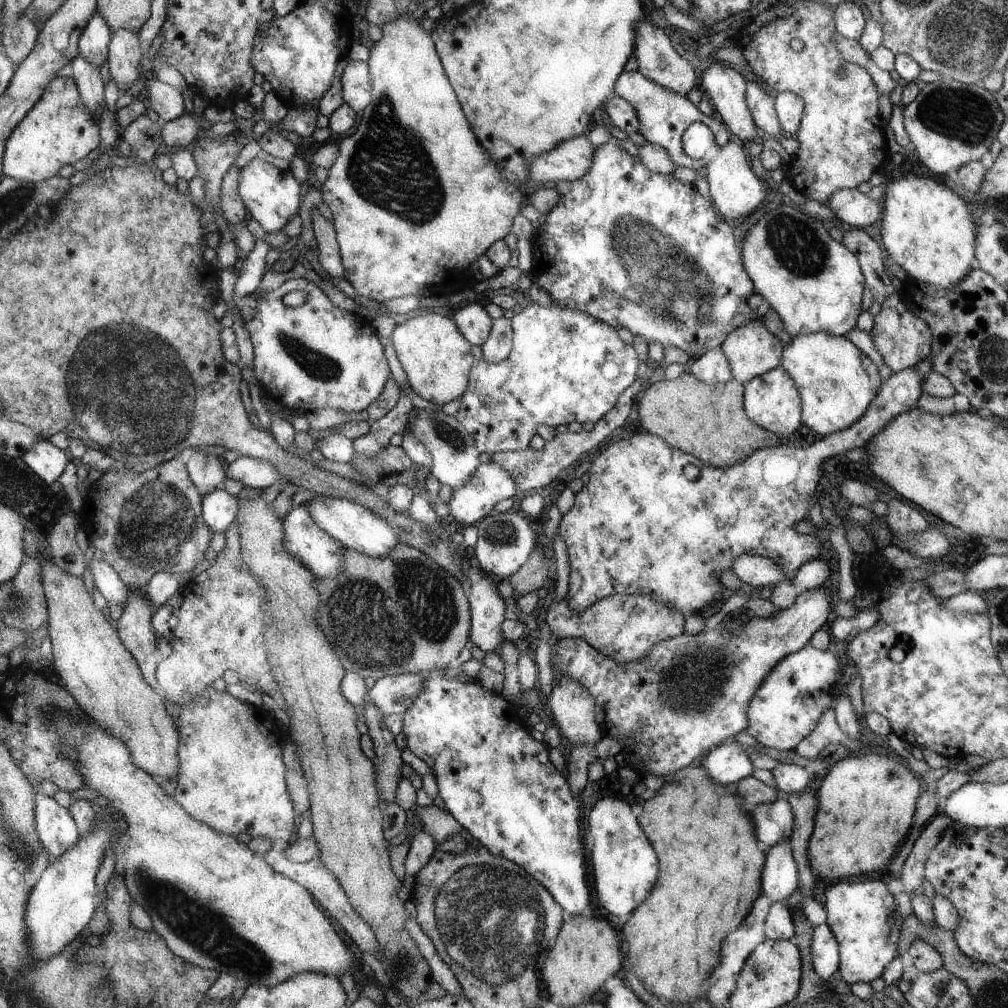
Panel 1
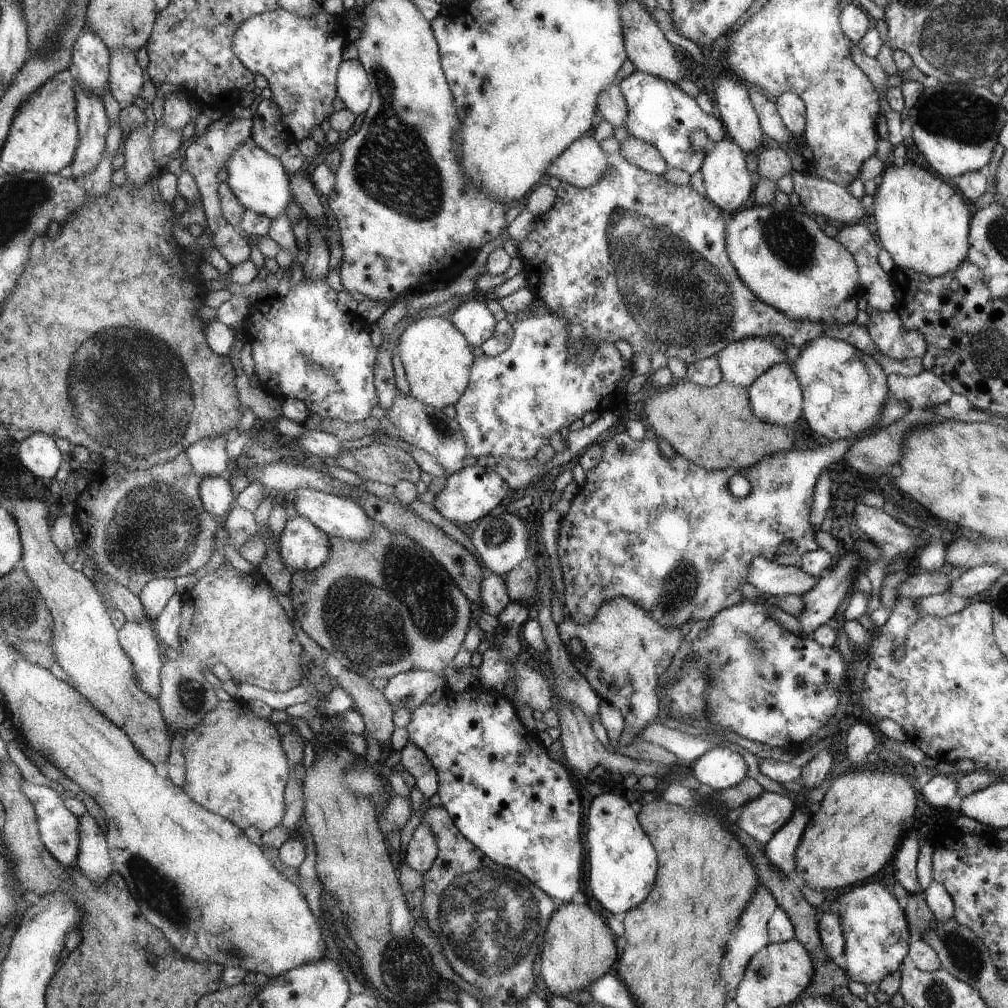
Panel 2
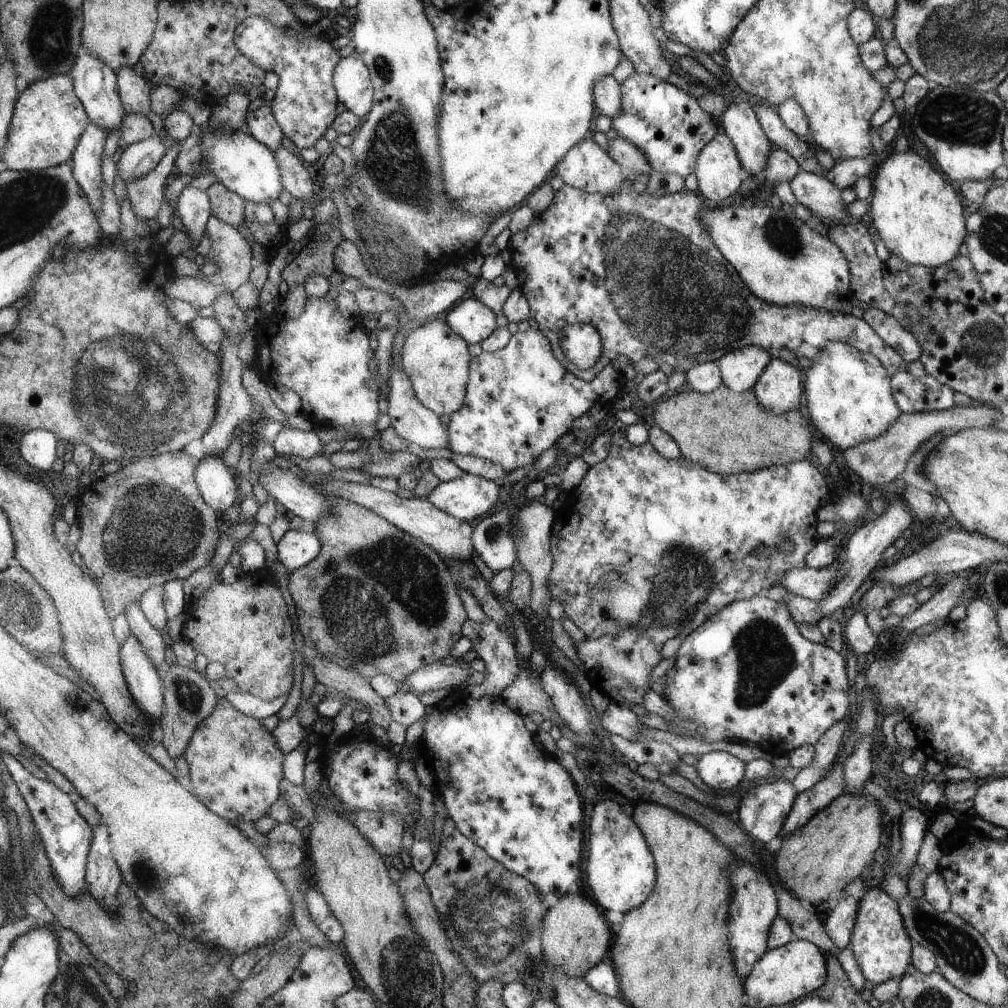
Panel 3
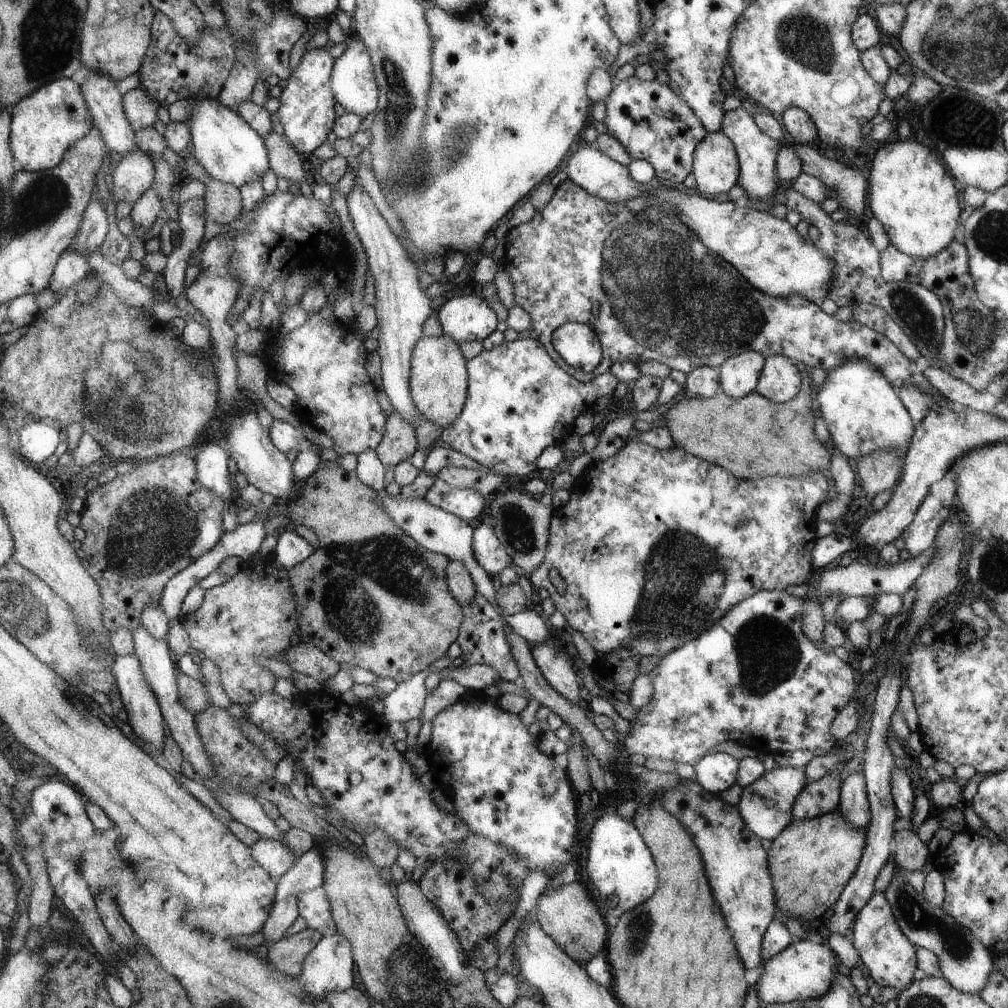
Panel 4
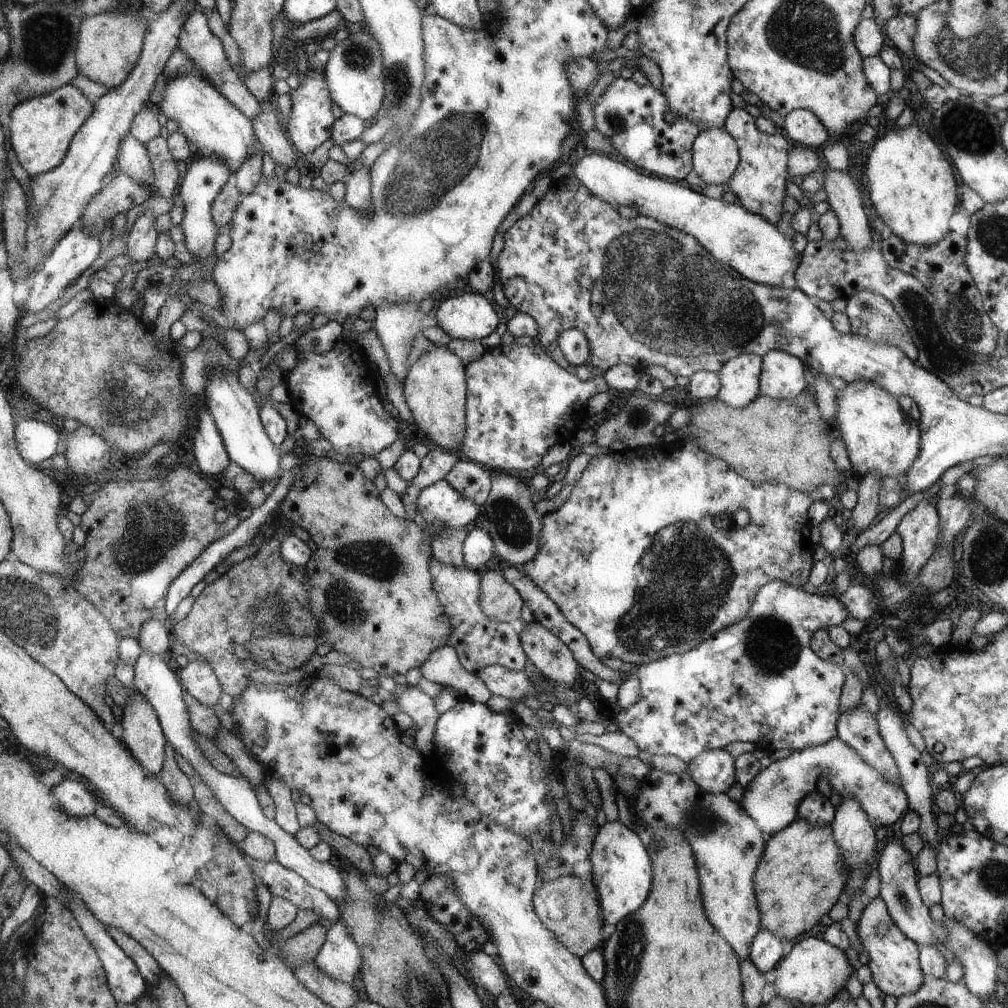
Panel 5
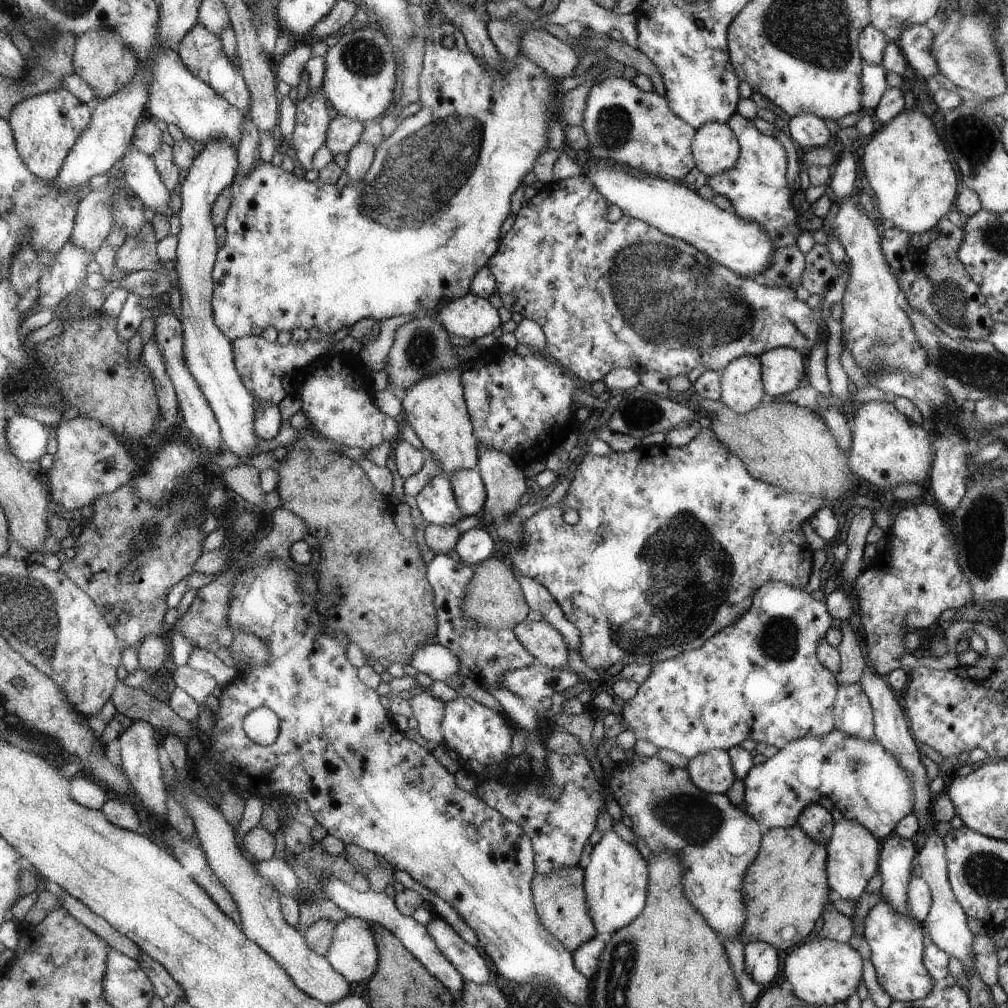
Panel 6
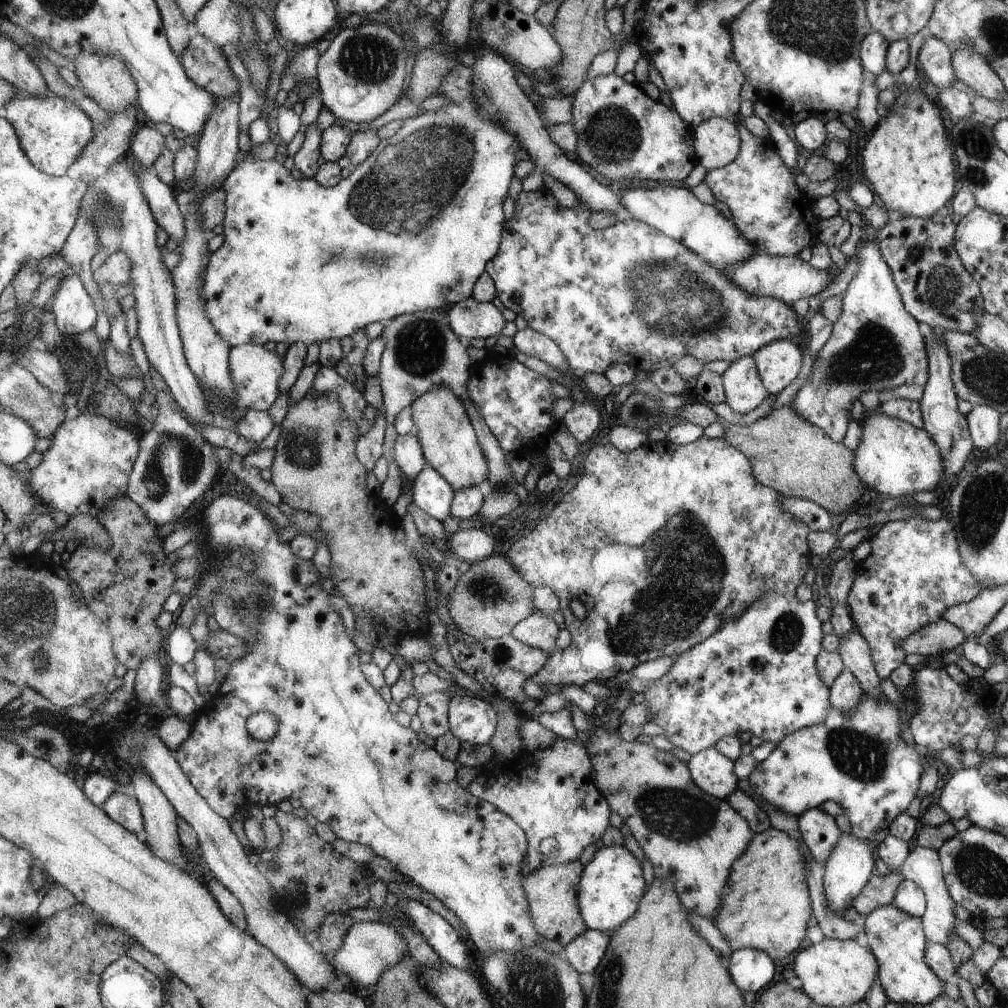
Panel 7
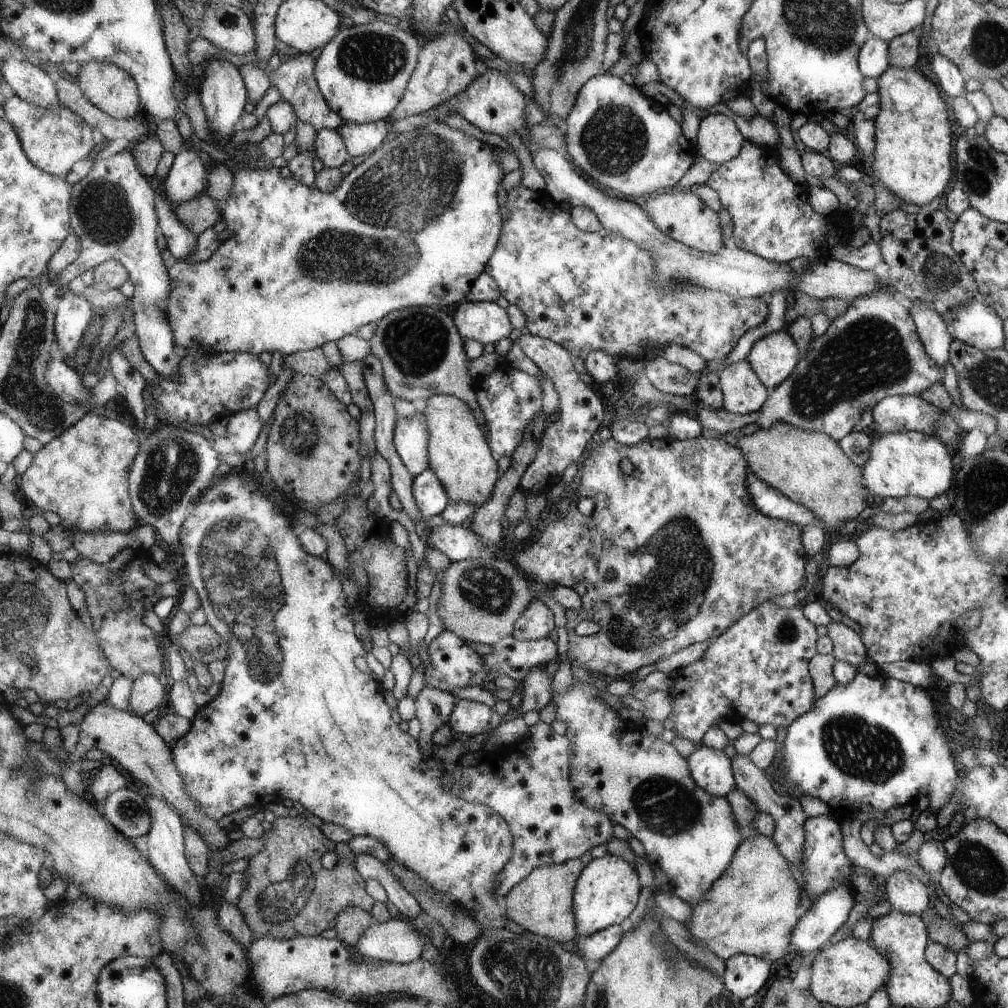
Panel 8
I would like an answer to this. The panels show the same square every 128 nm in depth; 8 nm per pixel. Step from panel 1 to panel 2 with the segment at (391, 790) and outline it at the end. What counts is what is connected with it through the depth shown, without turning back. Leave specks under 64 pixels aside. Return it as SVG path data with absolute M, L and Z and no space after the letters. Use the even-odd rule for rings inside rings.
M346 668L342 670L342 673L335 678L335 687L341 687L353 701L354 706L356 706L356 711L362 715L364 723L366 724L365 734L370 735L381 747L389 746L391 757L392 750L391 748L391 739L392 734L395 730L395 725L393 724L393 715L395 711L393 707L386 701L386 698L383 696L383 693L380 690L377 690L372 682L368 681L364 676L358 675L357 673L348 671Z

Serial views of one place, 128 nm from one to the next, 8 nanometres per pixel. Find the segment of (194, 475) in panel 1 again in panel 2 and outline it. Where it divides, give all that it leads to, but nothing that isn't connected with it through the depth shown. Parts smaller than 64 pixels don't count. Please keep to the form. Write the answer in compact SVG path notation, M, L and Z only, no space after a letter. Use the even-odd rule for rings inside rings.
M228 437L205 439L190 446L185 452L194 458L194 466L198 466L196 473L201 480L207 477L227 475L229 461L225 450L225 444L230 440Z

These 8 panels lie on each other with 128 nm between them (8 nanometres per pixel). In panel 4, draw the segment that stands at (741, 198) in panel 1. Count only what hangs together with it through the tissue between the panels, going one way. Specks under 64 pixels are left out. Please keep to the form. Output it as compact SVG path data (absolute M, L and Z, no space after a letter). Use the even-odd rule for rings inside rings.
M722 131L709 133L696 149L694 178L696 188L706 197L726 194L739 182L736 148Z

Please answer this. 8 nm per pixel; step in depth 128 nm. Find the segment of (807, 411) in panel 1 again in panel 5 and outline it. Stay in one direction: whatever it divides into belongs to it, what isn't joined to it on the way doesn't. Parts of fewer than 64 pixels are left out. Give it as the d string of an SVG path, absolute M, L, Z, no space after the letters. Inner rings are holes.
M849 382L836 394L835 428L845 439L854 470L862 476L878 472L882 478L903 476L921 456L920 422L910 418L901 406L899 397L870 382Z

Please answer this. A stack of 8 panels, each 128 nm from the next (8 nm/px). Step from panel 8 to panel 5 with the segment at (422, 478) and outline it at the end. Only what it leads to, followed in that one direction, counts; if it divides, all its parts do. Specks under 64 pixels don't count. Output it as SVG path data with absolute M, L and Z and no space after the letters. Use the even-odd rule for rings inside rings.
M445 478L421 489L417 510L427 522L442 522L453 528L465 528L481 514L481 506L454 490Z

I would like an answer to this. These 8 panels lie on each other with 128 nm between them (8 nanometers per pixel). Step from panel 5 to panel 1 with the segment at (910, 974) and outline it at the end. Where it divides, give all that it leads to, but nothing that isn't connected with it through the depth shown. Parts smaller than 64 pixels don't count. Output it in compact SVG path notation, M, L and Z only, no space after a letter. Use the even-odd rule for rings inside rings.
M840 879L824 892L826 923L839 947L840 978L848 985L871 983L898 957L897 943L903 921L897 918L894 898L886 890L887 885L880 880L862 880L850 886L845 879Z

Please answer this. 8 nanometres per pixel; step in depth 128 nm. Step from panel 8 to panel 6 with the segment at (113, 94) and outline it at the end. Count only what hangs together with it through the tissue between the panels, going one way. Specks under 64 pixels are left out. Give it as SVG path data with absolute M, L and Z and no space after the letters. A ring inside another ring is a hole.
M90 30L75 39L73 65L74 72L94 89L94 96L101 101L125 89L137 77L138 59L125 42L112 34L112 30Z

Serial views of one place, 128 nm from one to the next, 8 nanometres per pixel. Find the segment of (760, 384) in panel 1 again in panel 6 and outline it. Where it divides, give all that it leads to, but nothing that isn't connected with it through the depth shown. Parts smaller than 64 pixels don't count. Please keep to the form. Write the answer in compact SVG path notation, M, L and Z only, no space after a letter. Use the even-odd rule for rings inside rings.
M782 346L762 353L761 378L765 381L765 389L768 398L776 399L778 396L786 396L792 390L798 388L798 384L804 380L804 360L800 352L796 352L792 346Z

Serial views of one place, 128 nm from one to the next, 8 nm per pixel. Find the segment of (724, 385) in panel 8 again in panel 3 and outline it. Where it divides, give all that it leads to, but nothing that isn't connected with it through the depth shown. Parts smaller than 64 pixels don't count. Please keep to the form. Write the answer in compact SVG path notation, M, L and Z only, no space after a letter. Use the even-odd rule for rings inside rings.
M746 346L728 352L716 361L723 385L736 393L753 389L765 369L773 361L768 350L761 347Z

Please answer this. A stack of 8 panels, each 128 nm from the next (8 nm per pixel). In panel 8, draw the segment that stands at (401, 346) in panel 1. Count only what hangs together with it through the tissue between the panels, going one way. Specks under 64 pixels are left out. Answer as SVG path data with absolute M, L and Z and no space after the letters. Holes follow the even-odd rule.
M433 395L426 400L421 416L428 424L429 469L436 472L451 501L473 503L476 508L483 506L492 497L499 468L472 408L453 395Z

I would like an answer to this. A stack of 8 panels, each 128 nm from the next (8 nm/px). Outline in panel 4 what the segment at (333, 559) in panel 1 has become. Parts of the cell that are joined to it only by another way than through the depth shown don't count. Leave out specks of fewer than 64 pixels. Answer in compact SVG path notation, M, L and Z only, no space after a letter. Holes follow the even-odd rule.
M283 529L270 559L289 572L294 566L306 561L314 552L315 549L302 536L298 536L296 531Z

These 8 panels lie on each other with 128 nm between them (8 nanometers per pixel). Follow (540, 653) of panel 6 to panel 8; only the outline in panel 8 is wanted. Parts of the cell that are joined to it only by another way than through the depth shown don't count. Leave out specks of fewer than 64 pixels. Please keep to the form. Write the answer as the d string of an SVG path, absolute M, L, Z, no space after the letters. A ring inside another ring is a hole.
M535 599L517 621L512 637L518 641L546 639L555 628L554 616L550 608L541 600Z

